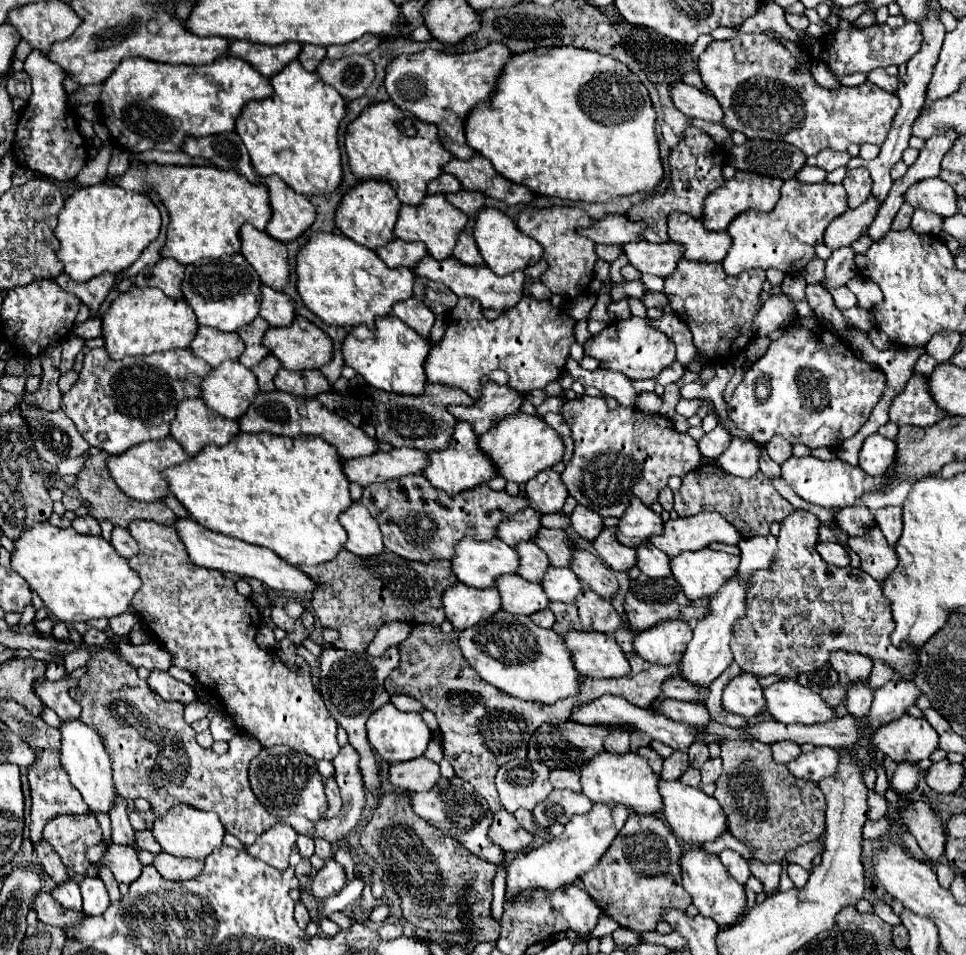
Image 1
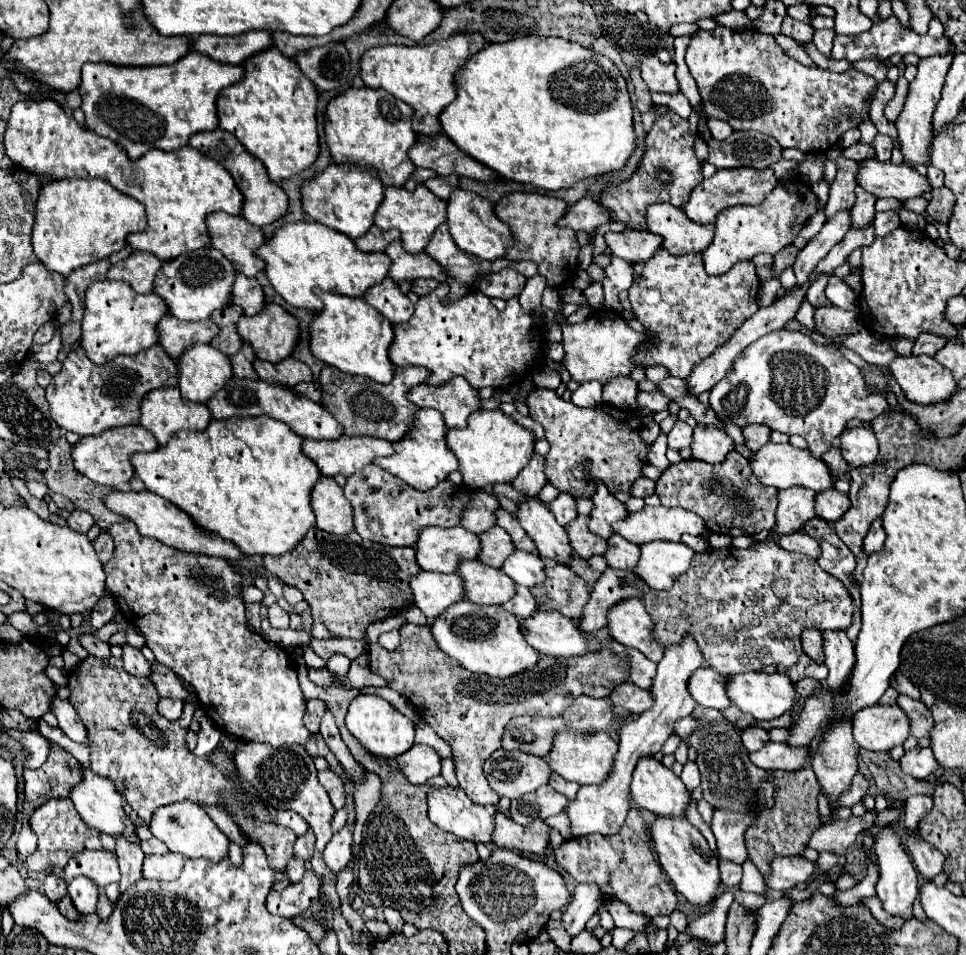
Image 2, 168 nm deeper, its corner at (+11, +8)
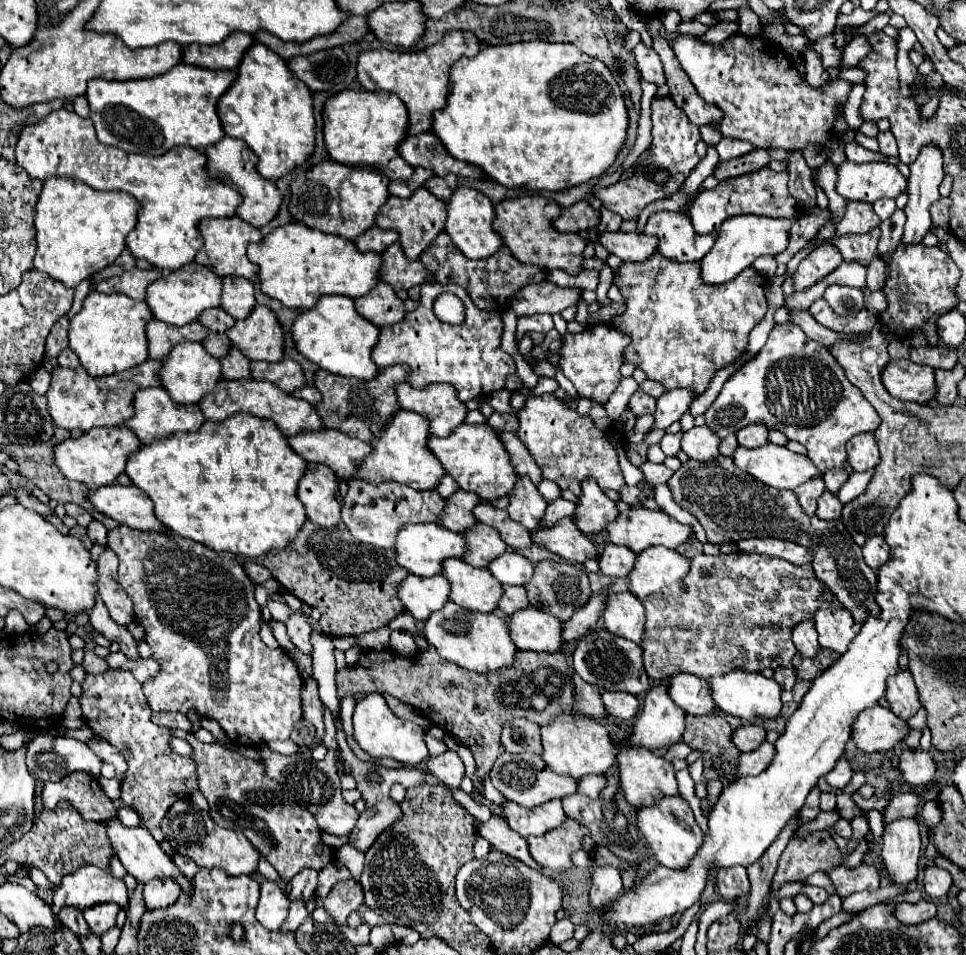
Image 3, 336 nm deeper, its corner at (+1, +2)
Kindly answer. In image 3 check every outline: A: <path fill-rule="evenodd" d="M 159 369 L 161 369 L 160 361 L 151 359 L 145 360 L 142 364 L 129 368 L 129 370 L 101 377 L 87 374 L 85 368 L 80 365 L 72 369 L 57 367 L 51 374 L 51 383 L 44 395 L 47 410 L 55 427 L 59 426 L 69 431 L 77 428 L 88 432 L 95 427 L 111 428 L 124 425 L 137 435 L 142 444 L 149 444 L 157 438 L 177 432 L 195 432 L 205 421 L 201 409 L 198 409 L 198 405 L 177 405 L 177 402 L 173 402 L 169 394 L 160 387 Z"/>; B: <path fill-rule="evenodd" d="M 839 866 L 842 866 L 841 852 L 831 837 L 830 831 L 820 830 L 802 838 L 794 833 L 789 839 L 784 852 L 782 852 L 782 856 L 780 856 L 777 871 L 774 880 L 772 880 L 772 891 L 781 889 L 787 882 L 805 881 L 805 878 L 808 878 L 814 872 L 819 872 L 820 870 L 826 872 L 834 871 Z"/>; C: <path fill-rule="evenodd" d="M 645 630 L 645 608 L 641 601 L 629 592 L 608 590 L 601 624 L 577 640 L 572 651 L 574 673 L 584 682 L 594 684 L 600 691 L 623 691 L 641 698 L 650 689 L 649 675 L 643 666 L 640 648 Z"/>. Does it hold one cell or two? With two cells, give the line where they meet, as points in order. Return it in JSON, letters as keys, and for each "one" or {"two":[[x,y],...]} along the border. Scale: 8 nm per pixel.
{"A":{"two":[[159,387],[141,387],[133,395],[131,402],[133,413],[124,424]]},"B":"one","C":{"two":[[599,625],[619,635],[639,645]]}}

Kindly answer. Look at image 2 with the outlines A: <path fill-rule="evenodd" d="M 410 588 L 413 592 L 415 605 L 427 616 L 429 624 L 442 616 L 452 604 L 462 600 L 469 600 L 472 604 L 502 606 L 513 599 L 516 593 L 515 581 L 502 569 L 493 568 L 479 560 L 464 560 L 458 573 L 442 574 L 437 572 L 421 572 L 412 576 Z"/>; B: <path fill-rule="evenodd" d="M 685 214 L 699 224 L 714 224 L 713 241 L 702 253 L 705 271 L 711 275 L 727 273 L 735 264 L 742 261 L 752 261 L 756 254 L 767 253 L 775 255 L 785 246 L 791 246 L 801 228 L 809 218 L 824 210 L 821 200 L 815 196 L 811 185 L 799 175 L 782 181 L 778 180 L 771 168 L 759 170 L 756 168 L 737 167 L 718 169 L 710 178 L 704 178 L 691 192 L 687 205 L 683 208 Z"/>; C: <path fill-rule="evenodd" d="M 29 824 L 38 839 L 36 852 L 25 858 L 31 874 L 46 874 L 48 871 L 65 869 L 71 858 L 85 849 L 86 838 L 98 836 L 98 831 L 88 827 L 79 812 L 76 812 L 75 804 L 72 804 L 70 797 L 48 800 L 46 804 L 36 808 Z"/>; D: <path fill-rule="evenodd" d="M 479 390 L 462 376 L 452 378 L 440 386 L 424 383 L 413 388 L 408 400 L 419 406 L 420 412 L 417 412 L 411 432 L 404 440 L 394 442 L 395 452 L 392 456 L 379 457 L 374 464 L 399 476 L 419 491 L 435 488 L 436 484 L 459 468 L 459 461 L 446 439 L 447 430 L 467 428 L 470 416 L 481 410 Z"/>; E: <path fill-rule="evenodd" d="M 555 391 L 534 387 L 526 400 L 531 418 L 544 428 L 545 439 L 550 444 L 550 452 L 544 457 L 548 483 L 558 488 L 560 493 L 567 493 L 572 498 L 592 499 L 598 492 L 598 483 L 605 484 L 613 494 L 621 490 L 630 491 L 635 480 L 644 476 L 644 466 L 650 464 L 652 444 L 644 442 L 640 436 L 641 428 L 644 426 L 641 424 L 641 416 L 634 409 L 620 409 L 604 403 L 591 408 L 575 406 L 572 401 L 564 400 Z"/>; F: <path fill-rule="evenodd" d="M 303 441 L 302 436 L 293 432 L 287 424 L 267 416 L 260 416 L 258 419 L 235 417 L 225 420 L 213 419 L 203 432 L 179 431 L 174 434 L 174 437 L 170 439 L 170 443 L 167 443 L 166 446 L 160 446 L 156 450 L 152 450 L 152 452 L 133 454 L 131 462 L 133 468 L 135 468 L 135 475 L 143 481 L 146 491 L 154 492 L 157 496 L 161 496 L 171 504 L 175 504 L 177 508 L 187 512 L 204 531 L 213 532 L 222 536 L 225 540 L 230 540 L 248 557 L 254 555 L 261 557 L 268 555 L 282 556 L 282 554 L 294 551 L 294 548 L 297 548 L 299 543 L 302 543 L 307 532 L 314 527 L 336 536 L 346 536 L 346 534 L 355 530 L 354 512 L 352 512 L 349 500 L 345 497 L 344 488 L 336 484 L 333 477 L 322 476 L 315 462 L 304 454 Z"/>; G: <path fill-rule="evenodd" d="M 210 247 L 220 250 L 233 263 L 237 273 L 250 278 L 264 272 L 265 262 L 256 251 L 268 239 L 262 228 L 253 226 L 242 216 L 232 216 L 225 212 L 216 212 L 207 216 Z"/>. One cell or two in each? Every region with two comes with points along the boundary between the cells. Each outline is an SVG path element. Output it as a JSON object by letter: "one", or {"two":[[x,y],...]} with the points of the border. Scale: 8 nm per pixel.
{"A":{"two":[[458,572],[464,582],[463,589],[466,599]]},"B":{"two":[[779,180],[758,204],[737,204],[723,209],[716,216],[714,225]]},"C":"one","D":{"two":[[420,409],[426,407],[435,409],[442,416],[444,423],[450,428]]},"E":"one","F":{"two":[[322,476],[310,492],[310,506],[315,516],[316,526]]},"G":"one"}

